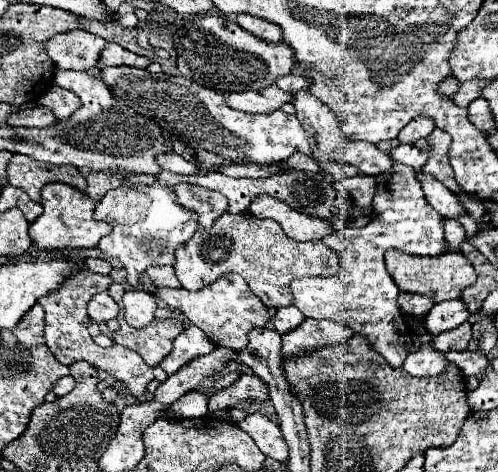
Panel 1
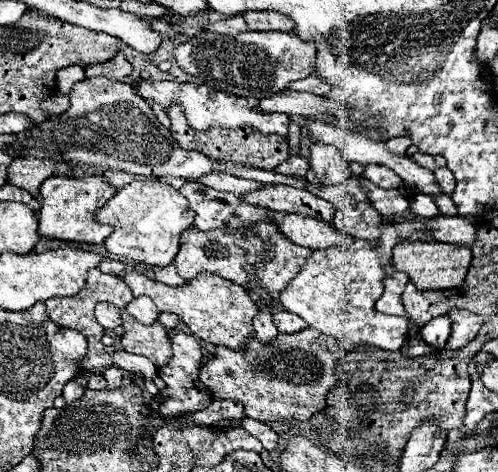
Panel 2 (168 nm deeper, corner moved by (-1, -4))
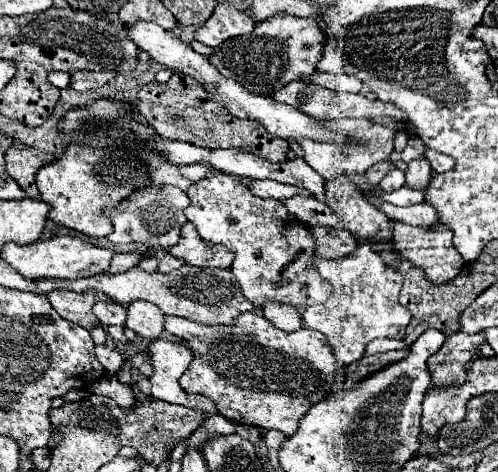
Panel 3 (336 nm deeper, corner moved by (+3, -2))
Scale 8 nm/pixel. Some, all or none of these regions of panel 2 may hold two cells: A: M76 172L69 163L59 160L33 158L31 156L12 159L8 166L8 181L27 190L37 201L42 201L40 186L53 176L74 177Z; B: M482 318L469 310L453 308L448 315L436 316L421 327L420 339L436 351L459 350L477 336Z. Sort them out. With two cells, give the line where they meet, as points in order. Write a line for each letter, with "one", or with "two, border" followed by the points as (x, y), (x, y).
A: one
B: two, border (448, 315), (452, 323), (450, 334), (444, 345), (445, 348)

